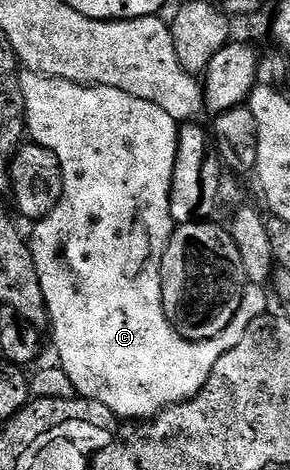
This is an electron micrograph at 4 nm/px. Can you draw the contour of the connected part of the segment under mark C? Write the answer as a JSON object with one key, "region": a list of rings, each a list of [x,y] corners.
{"region":[[[27,71],[21,76],[21,91],[27,112],[26,136],[34,144],[45,147],[53,151],[53,155],[57,155],[57,163],[61,167],[63,176],[63,194],[57,207],[53,207],[53,211],[49,211],[49,215],[45,215],[40,221],[34,222],[32,229],[35,230],[32,231],[31,237],[29,233],[33,263],[37,267],[37,279],[41,279],[41,291],[45,295],[47,304],[49,341],[50,344],[51,341],[55,344],[55,349],[59,352],[58,364],[62,366],[66,375],[69,375],[78,396],[109,407],[109,411],[113,411],[120,419],[150,419],[157,416],[162,409],[169,408],[170,405],[196,397],[205,387],[213,367],[217,367],[217,359],[221,359],[225,351],[233,351],[233,347],[241,343],[249,323],[253,323],[253,319],[262,317],[268,312],[269,305],[267,305],[268,290],[262,285],[248,284],[243,290],[241,307],[237,307],[237,315],[233,315],[233,323],[229,323],[229,327],[225,327],[221,335],[213,335],[213,339],[204,341],[185,339],[171,326],[165,315],[163,288],[161,287],[161,259],[165,255],[165,247],[172,233],[177,228],[175,222],[171,220],[171,184],[177,163],[180,122],[175,121],[173,115],[169,115],[169,111],[161,111],[157,103],[149,103],[145,99],[133,99],[133,95],[125,95],[125,91],[117,91],[113,87],[104,85],[78,85],[65,79],[46,77],[40,73]]]}

